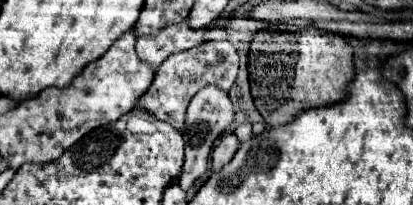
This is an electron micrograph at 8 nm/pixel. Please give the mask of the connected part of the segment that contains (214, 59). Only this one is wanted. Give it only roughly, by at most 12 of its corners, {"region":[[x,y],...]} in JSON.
{"region":[[202,42],[158,66],[136,106],[180,130],[206,84],[228,92],[238,52]]}

